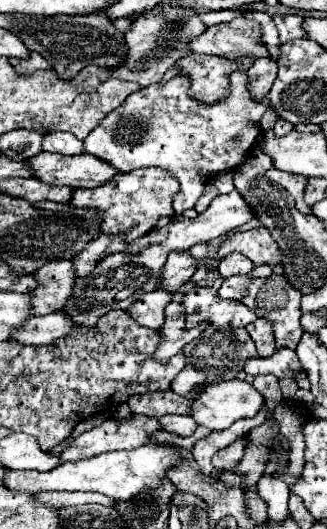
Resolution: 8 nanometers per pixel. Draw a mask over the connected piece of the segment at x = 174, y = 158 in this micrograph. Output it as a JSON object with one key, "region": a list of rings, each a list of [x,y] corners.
{"region":[[[236,70],[228,80],[228,96],[214,104],[190,96],[192,78],[186,74],[178,74],[168,82],[150,84],[130,94],[116,110],[108,112],[86,136],[84,150],[110,162],[120,172],[150,166],[170,170],[180,182],[180,192],[174,198],[174,212],[182,214],[186,208],[194,208],[214,174],[240,168],[262,136],[260,118],[266,110],[250,96],[248,72]]]}

